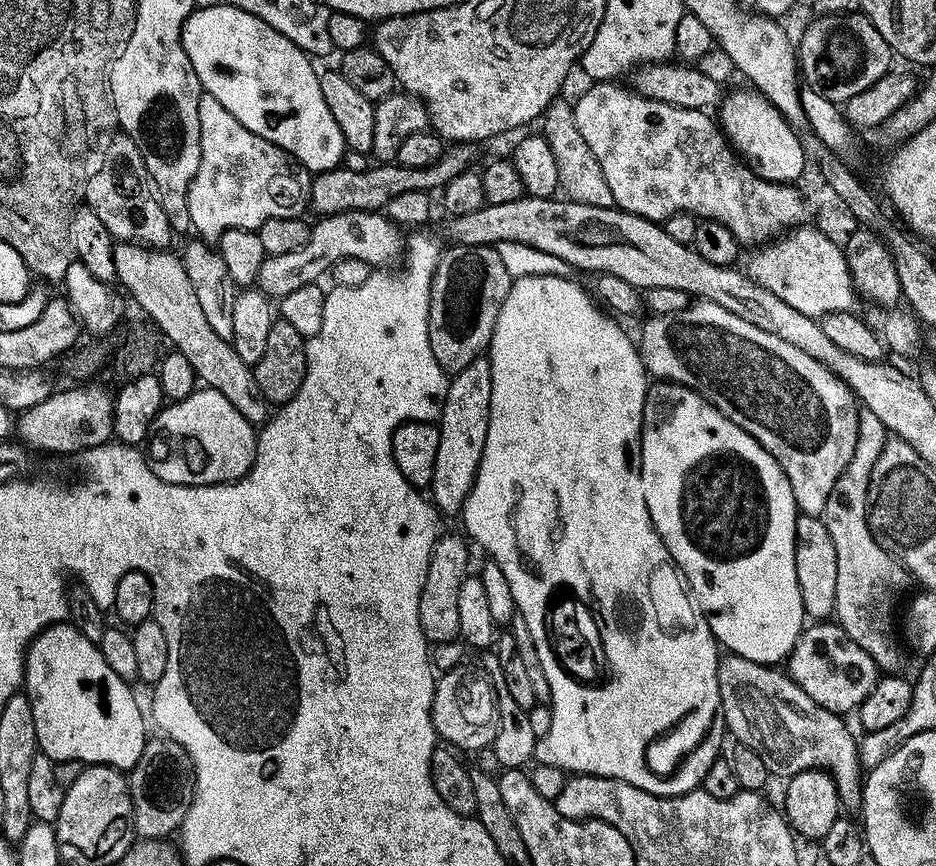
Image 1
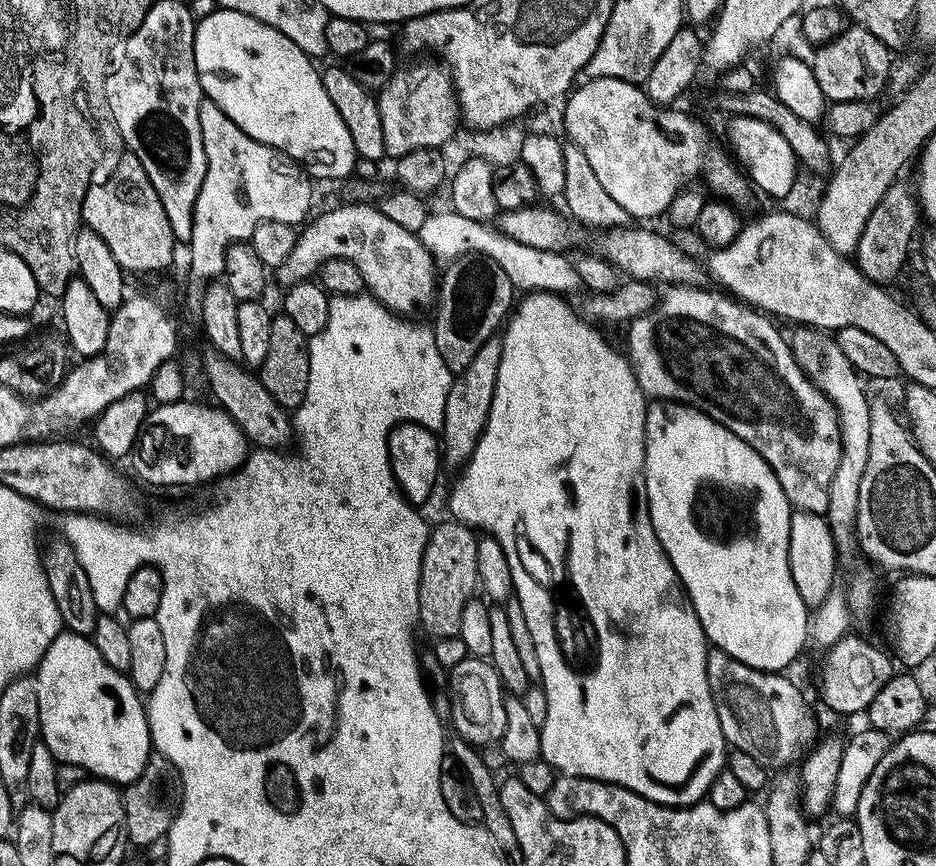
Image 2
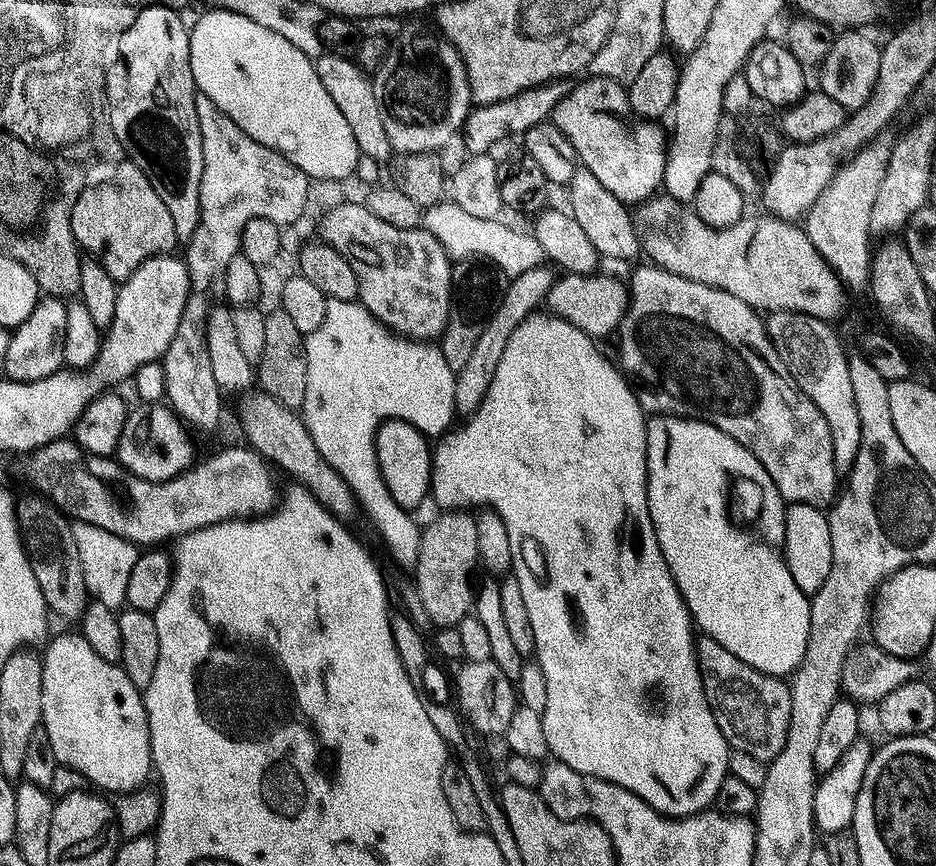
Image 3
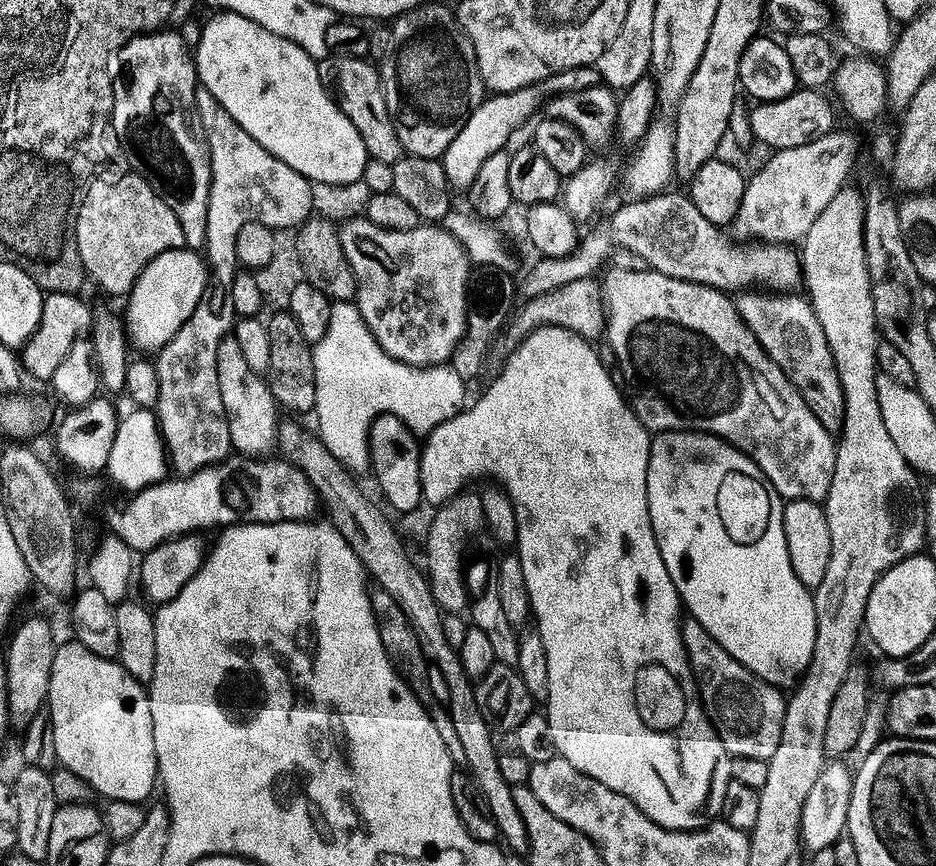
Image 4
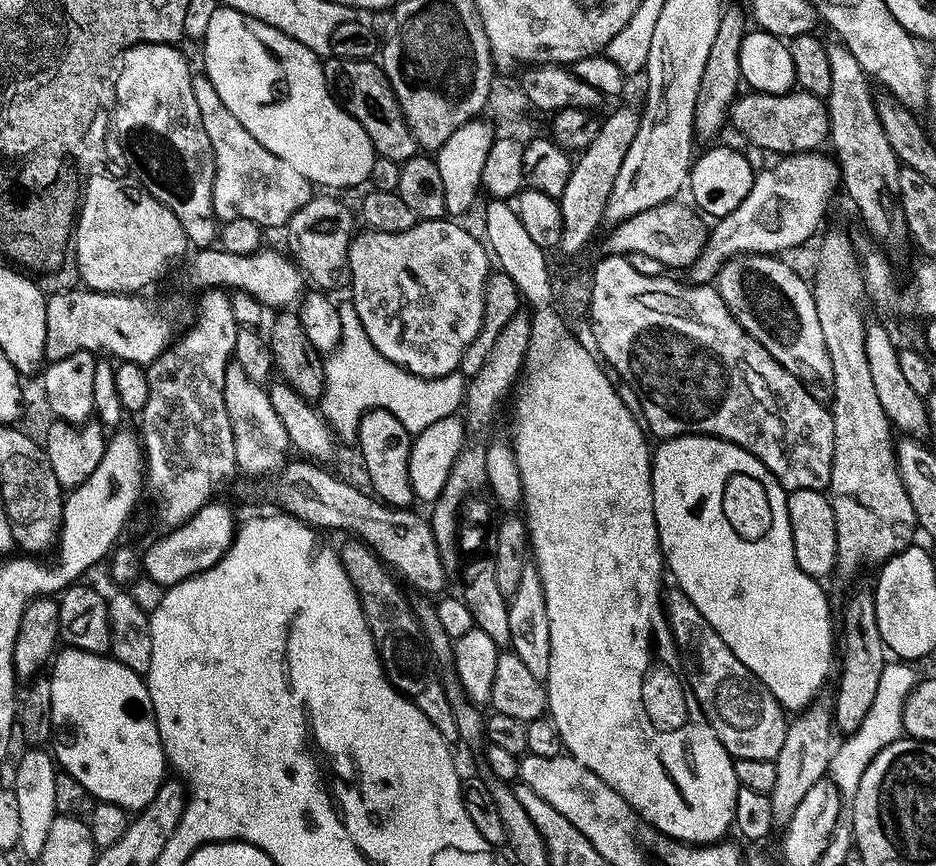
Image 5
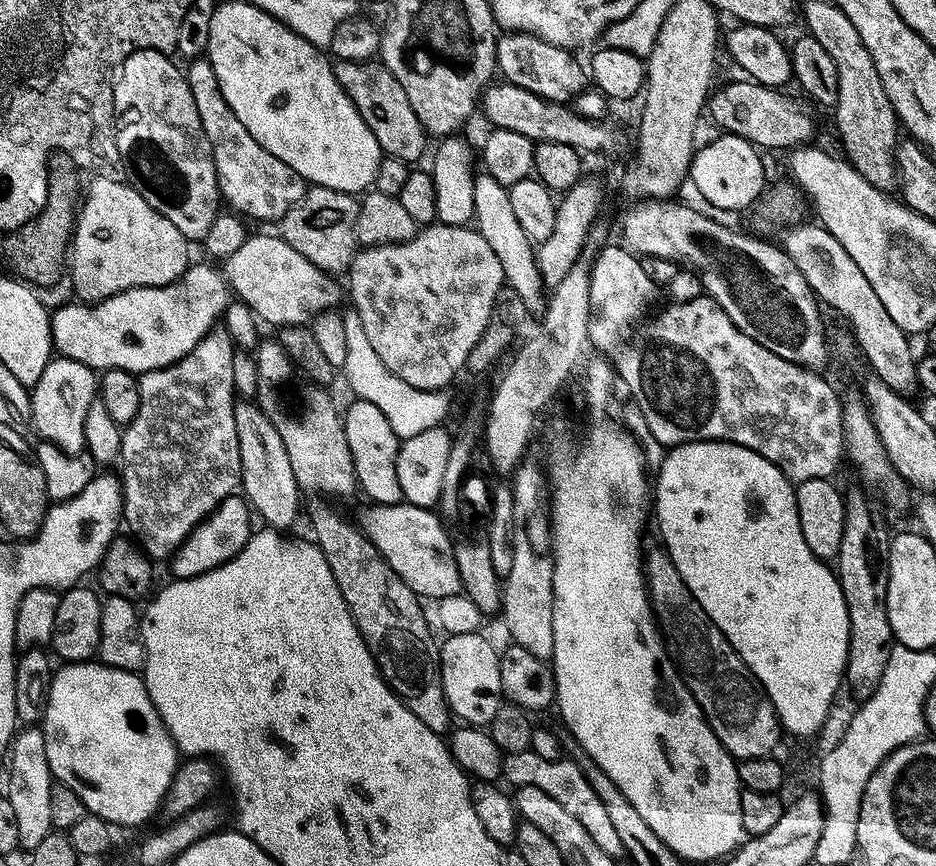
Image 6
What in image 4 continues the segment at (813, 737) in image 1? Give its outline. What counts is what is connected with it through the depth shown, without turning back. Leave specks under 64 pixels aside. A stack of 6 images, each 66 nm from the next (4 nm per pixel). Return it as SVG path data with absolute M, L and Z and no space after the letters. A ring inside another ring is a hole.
M691 618L682 624L684 649L698 681L700 703L729 756L768 760L780 741L780 723L784 717L786 696L777 685L755 676L742 662L735 660L714 637Z

